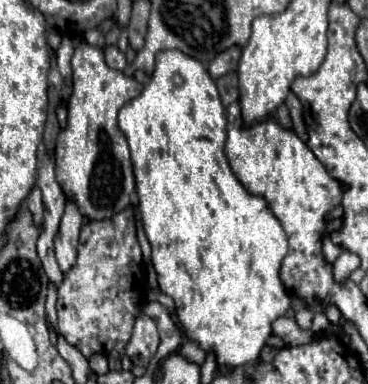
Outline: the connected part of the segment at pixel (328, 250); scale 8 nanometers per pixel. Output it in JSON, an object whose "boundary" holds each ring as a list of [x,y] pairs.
{"boundary":[[[327,233],[325,237],[323,237],[323,255],[325,255],[325,261],[335,261],[337,257],[339,257],[339,253],[341,253],[341,247],[339,245],[335,245],[333,241],[331,241],[331,235]]]}

